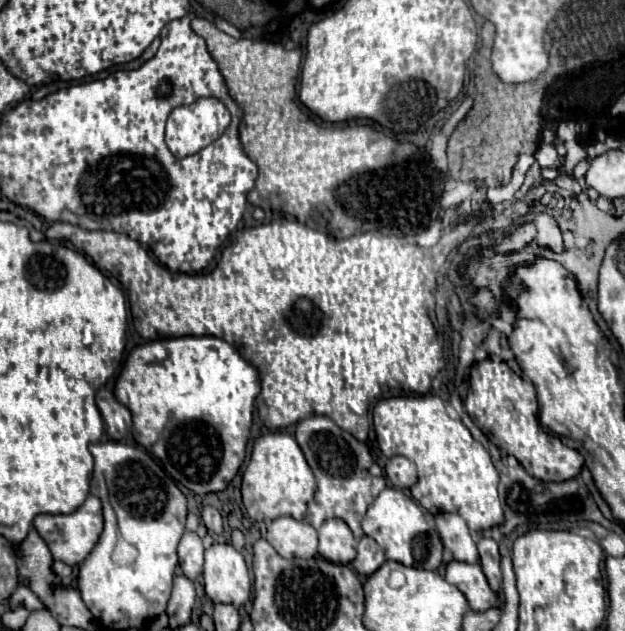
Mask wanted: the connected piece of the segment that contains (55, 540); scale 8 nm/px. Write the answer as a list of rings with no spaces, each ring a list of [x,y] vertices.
[[[90,494],[86,498],[86,502],[72,514],[66,514],[66,516],[64,514],[60,514],[60,516],[38,514],[34,518],[34,528],[42,536],[46,546],[50,548],[54,560],[60,560],[68,566],[76,566],[90,554],[90,550],[94,548],[94,544],[98,542],[98,538],[102,534],[102,504],[96,496]]]

